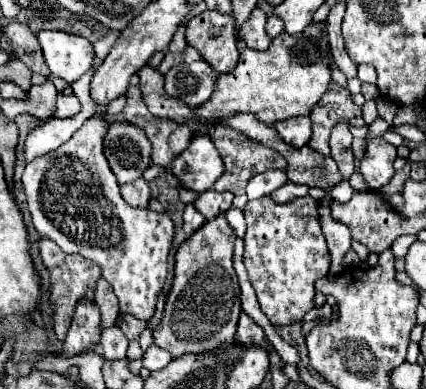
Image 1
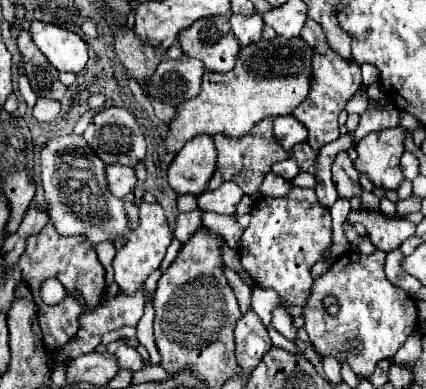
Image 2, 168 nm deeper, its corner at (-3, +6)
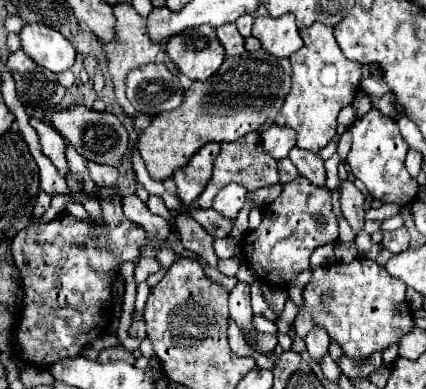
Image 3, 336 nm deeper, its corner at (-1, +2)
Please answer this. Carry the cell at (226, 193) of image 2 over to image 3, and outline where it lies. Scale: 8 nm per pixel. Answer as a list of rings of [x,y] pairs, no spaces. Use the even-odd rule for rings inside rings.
[[[228,184],[216,194],[212,208],[224,218],[236,218],[244,202],[246,202],[246,188],[240,184]]]

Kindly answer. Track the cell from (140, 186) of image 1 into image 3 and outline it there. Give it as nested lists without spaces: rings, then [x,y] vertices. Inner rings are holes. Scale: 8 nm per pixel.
[[[86,162],[86,168],[88,168],[88,174],[92,178],[92,182],[98,186],[98,188],[106,188],[106,186],[112,186],[118,178],[118,170],[116,168],[110,168],[110,166],[104,166],[104,164],[94,164],[94,162]]]

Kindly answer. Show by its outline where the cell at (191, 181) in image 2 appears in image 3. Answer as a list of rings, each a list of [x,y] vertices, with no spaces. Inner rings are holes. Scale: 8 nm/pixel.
[[[206,144],[202,146],[202,152],[198,152],[198,156],[194,156],[190,164],[186,164],[186,168],[174,172],[174,182],[178,186],[182,204],[192,204],[202,194],[212,176],[212,164],[218,154],[220,144]]]

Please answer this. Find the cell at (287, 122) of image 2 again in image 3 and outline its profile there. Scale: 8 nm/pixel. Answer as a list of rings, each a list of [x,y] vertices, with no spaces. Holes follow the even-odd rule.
[[[272,124],[270,128],[266,128],[266,132],[262,132],[262,148],[274,160],[286,158],[292,146],[296,146],[296,136],[294,132],[290,132],[290,128],[278,128],[276,124]]]

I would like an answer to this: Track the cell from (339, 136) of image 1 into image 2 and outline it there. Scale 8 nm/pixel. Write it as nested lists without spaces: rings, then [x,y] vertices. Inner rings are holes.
[[[340,152],[336,156],[336,160],[332,164],[332,178],[334,178],[334,184],[342,198],[350,200],[352,196],[360,196],[360,192],[362,192],[362,186],[358,182],[360,172],[356,170],[348,152]]]

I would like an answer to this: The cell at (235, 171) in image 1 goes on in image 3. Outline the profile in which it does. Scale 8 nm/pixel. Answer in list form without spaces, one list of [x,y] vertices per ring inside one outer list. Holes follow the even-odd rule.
[[[248,134],[236,142],[230,142],[230,144],[222,144],[222,150],[214,162],[214,174],[206,186],[206,190],[200,194],[198,198],[198,204],[200,208],[210,208],[212,206],[212,200],[214,196],[228,184],[228,182],[236,182],[236,184],[242,184],[248,192],[254,192],[258,188],[264,188],[264,186],[272,186],[278,182],[278,170],[276,170],[276,162],[272,156],[266,156],[266,152],[262,152],[262,140],[260,136],[256,134]]]

